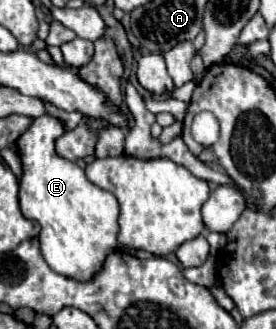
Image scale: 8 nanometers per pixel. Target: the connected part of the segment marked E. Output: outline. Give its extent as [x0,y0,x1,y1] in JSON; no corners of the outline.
[16,116,120,280]

